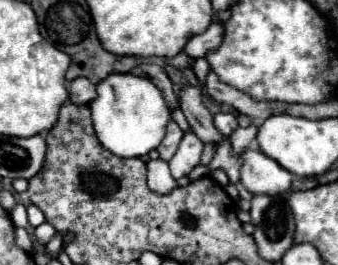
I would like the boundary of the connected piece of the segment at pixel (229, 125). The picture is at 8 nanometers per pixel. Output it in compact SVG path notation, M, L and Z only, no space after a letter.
M217 113L213 117L213 123L219 129L219 133L225 133L225 135L231 135L237 129L237 119L233 113Z

